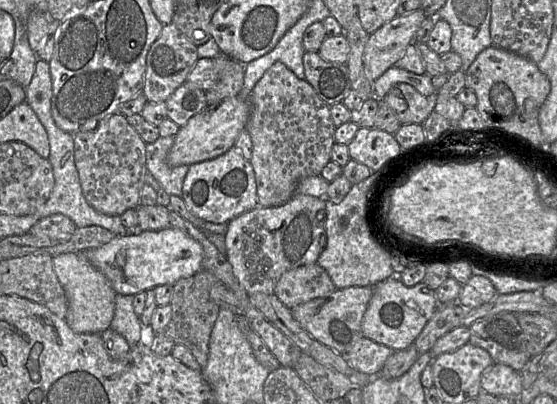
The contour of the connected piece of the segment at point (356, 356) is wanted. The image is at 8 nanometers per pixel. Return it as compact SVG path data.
M362 337L348 353L342 356L354 369L376 376L380 375L386 360L395 352L391 348Z

